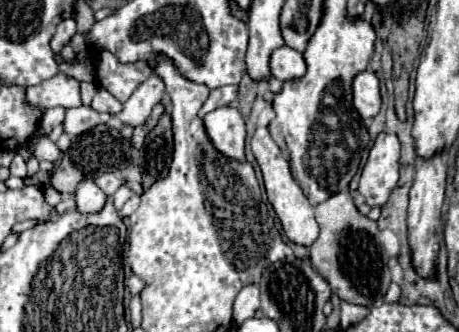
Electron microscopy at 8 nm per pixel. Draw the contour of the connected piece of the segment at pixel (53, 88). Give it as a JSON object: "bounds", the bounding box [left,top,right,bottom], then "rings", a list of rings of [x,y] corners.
{"bounds":[27,74,81,108],"rings":[[[57,74],[37,86],[27,88],[27,100],[29,104],[35,104],[39,108],[75,108],[81,106],[81,94],[79,94],[79,82],[71,76]]]}

